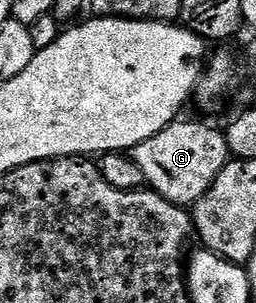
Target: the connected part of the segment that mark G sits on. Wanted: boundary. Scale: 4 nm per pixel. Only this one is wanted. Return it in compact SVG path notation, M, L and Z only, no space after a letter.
M176 121L169 124L161 133L141 141L131 148L129 154L147 178L147 187L156 191L165 201L179 207L190 208L217 181L221 169L232 158L227 144L227 136L222 130L210 127L207 123L183 123Z

